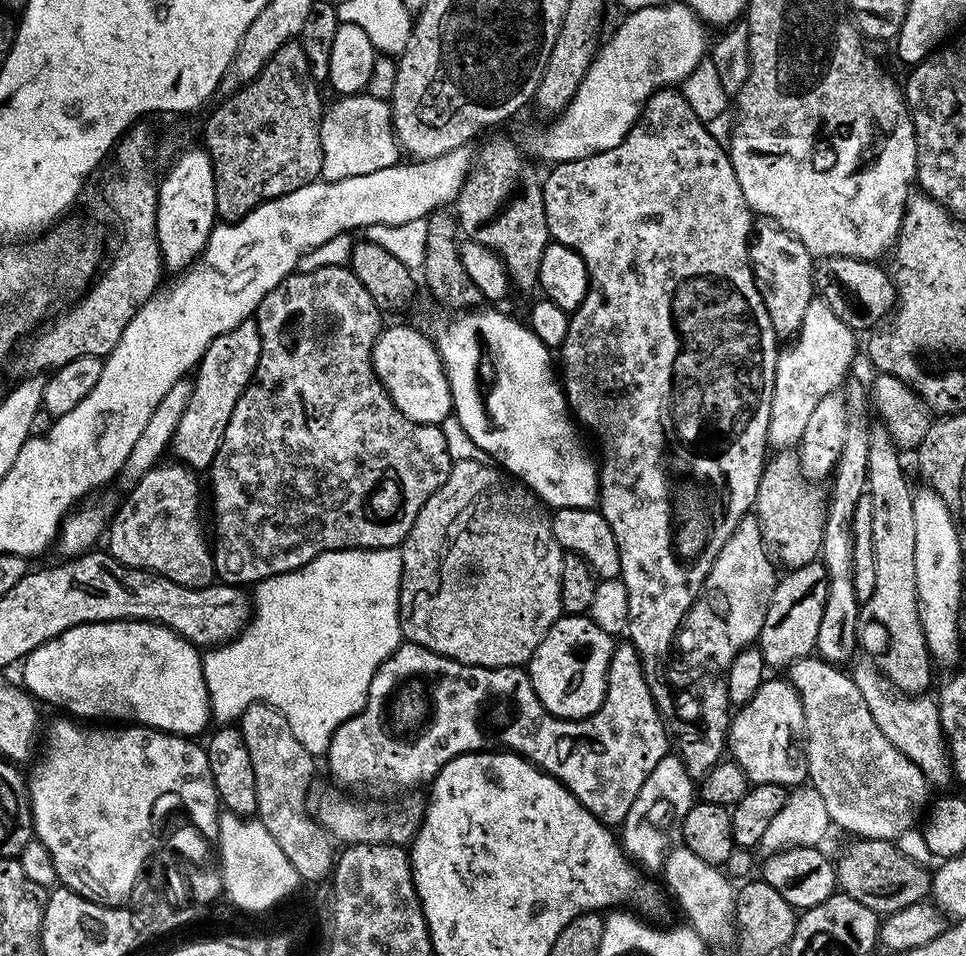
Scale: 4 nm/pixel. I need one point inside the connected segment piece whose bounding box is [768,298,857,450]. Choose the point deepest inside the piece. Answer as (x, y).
(814, 365)

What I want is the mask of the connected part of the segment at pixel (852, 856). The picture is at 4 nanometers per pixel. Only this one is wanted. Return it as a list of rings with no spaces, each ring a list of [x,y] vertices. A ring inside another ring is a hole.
[[[856,838],[853,844],[835,861],[836,882],[843,895],[870,906],[877,914],[887,914],[914,906],[914,902],[928,900],[932,891],[932,872],[927,867],[902,854],[890,840]]]

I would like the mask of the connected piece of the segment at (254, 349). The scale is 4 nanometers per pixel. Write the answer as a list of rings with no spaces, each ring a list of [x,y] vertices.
[[[252,318],[238,322],[234,330],[226,330],[226,334],[210,342],[206,354],[194,369],[190,403],[178,422],[178,430],[174,430],[170,445],[171,455],[176,455],[173,457],[179,463],[187,464],[193,470],[211,469],[218,454],[218,446],[222,446],[230,414],[234,414],[238,398],[242,398],[246,386],[252,380],[261,354],[262,338],[258,334],[255,319]]]

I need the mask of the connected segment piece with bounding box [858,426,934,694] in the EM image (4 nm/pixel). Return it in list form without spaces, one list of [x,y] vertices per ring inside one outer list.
[[[884,426],[873,427],[870,432],[870,458],[868,459],[868,491],[874,509],[874,594],[860,606],[859,643],[868,652],[876,655],[874,667],[891,682],[897,692],[905,694],[924,694],[932,684],[934,661],[928,654],[928,643],[922,630],[918,614],[918,578],[914,570],[914,495],[913,485],[908,485],[904,468],[900,465],[901,453],[898,451],[889,429]]]

